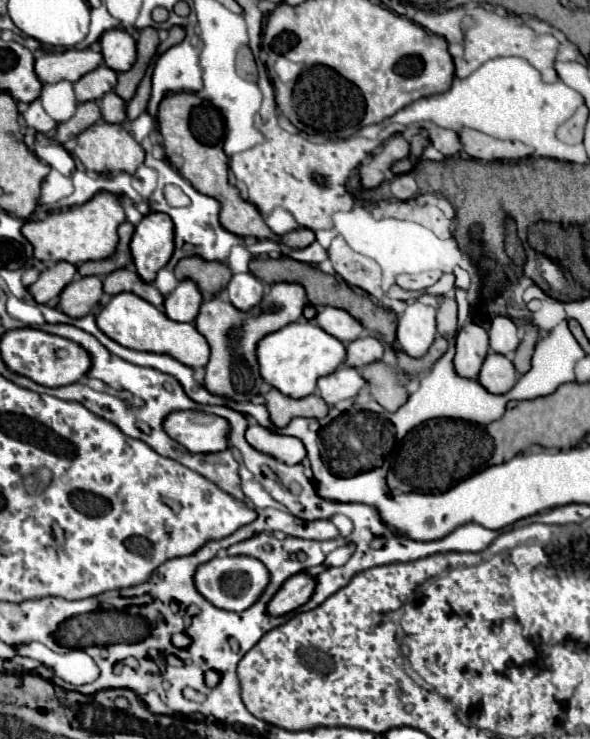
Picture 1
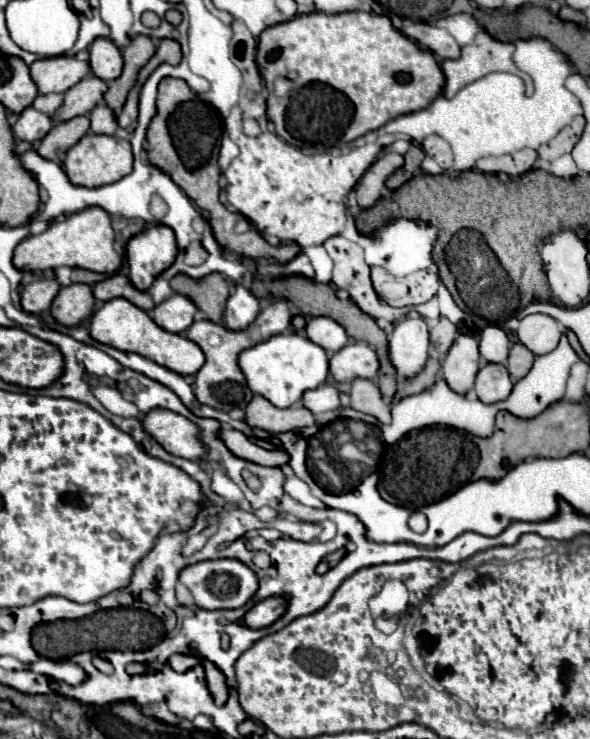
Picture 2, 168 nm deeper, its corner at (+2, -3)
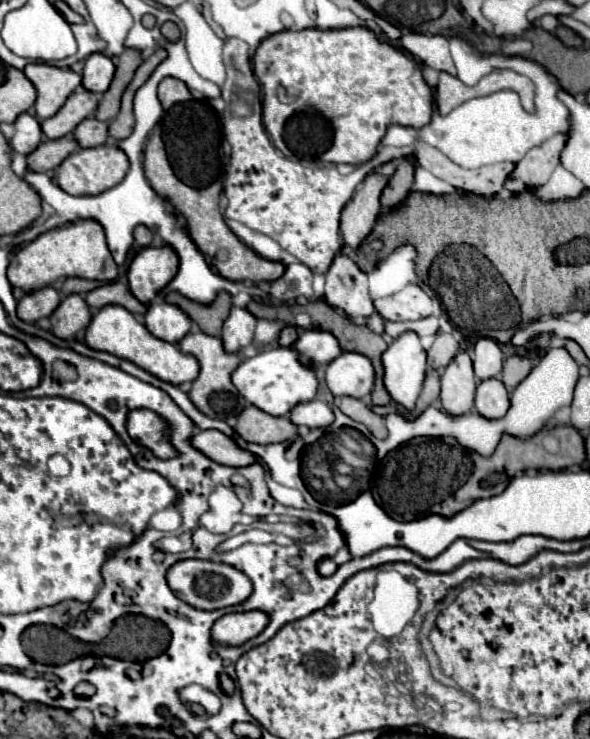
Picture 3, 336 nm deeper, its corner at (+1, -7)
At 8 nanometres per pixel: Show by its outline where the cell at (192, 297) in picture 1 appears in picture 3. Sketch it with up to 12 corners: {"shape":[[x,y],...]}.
{"shape":[[150,304],[146,328],[180,342],[192,320],[174,304]]}

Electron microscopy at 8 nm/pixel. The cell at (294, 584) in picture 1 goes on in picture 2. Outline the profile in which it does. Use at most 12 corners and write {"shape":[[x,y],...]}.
{"shape":[[279,596],[261,600],[243,616],[253,630],[267,628],[285,612]]}

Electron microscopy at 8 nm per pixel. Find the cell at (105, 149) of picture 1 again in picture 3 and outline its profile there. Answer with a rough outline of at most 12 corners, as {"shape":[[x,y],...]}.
{"shape":[[116,146],[80,148],[56,170],[72,194],[98,194],[130,168]]}

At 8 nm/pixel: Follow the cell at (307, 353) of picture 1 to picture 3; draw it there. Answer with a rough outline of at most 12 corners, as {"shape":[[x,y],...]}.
{"shape":[[264,348],[232,372],[250,404],[286,416],[318,376],[294,348]]}

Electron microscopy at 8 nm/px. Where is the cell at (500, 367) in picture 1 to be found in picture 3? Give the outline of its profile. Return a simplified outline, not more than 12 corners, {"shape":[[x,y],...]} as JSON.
{"shape":[[498,378],[482,380],[476,412],[502,418],[510,408],[508,390]]}

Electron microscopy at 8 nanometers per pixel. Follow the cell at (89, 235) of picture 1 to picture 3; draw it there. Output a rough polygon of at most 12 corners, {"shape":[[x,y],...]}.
{"shape":[[96,220],[44,232],[10,258],[24,292],[60,276],[112,282],[118,266]]}

